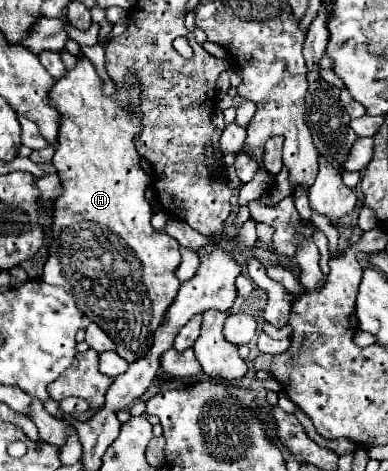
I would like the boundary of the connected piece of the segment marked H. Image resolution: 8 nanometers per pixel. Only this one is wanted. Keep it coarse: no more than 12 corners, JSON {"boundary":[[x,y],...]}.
{"boundary":[[89,59],[61,113],[43,281],[135,363],[179,243],[151,227],[139,117]]}

